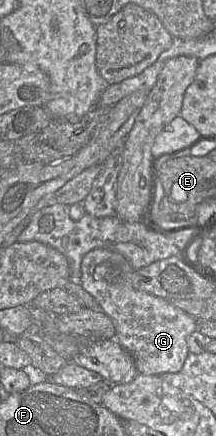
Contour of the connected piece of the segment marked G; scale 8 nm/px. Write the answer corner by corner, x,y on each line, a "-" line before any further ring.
93,249
82,259
80,284
112,319
116,328
115,340
132,356
138,373
177,373
189,354
187,339
197,330
197,320
166,299
135,289
134,272
120,253

